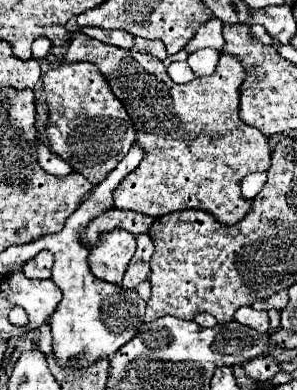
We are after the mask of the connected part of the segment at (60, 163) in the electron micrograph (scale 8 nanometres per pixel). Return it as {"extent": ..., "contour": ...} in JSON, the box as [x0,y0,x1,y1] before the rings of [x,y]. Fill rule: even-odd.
{"extent":[37,143,73,177],"contour":[[[39,143],[39,153],[37,153],[37,155],[39,155],[41,167],[43,167],[47,173],[57,175],[57,177],[67,177],[67,175],[73,173],[73,169],[69,167],[69,163],[63,161],[63,159],[59,159],[55,153],[51,153],[47,145]]]}

